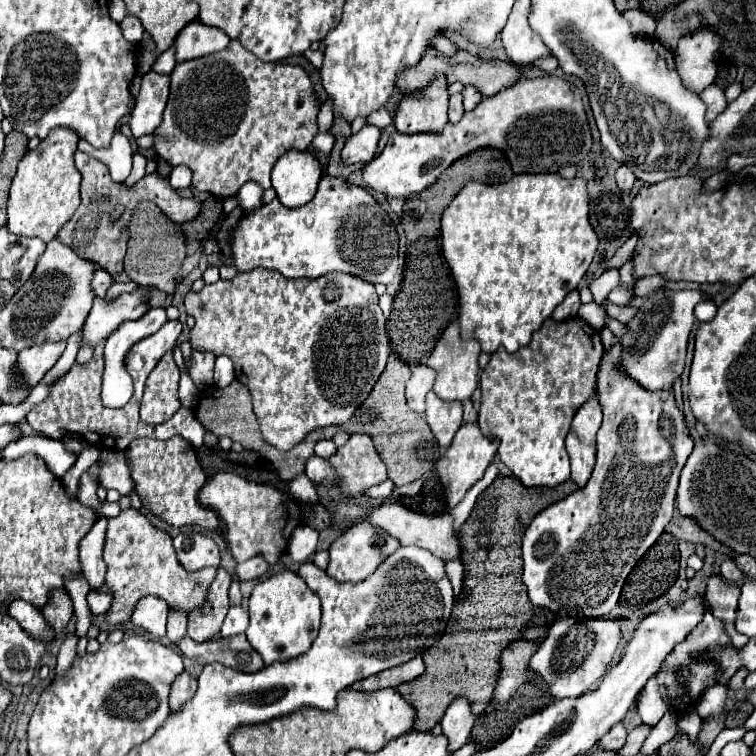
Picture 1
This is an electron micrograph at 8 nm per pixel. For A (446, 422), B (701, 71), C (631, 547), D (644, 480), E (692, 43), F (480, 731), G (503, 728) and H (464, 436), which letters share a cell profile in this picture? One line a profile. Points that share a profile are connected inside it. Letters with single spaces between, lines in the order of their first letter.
A
B E
C D
F G
H

